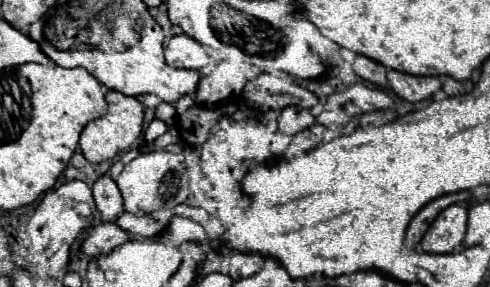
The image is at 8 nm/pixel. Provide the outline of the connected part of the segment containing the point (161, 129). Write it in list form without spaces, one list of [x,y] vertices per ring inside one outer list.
[[[154,118],[150,124],[148,124],[148,128],[146,128],[146,142],[154,142],[156,138],[160,138],[164,132],[168,132],[168,124],[164,122],[164,120],[160,120],[160,118]]]

